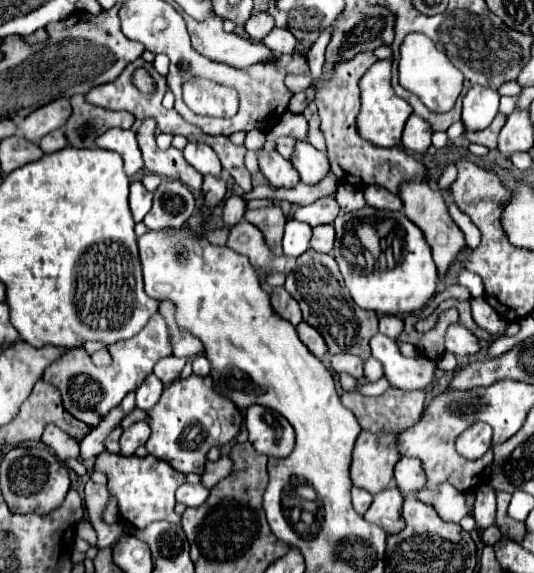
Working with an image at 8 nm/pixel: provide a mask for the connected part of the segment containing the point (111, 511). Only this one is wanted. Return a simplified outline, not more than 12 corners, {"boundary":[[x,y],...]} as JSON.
{"boundary":[[109,498],[103,512],[107,524],[119,520],[117,500]]}

